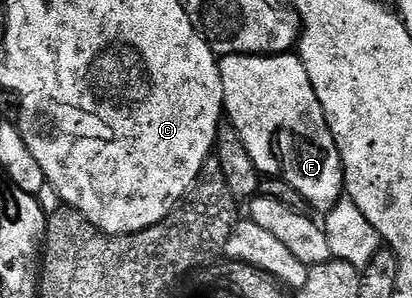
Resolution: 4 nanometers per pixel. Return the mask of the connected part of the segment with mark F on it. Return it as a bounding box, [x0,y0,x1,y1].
[218,52,344,211]

